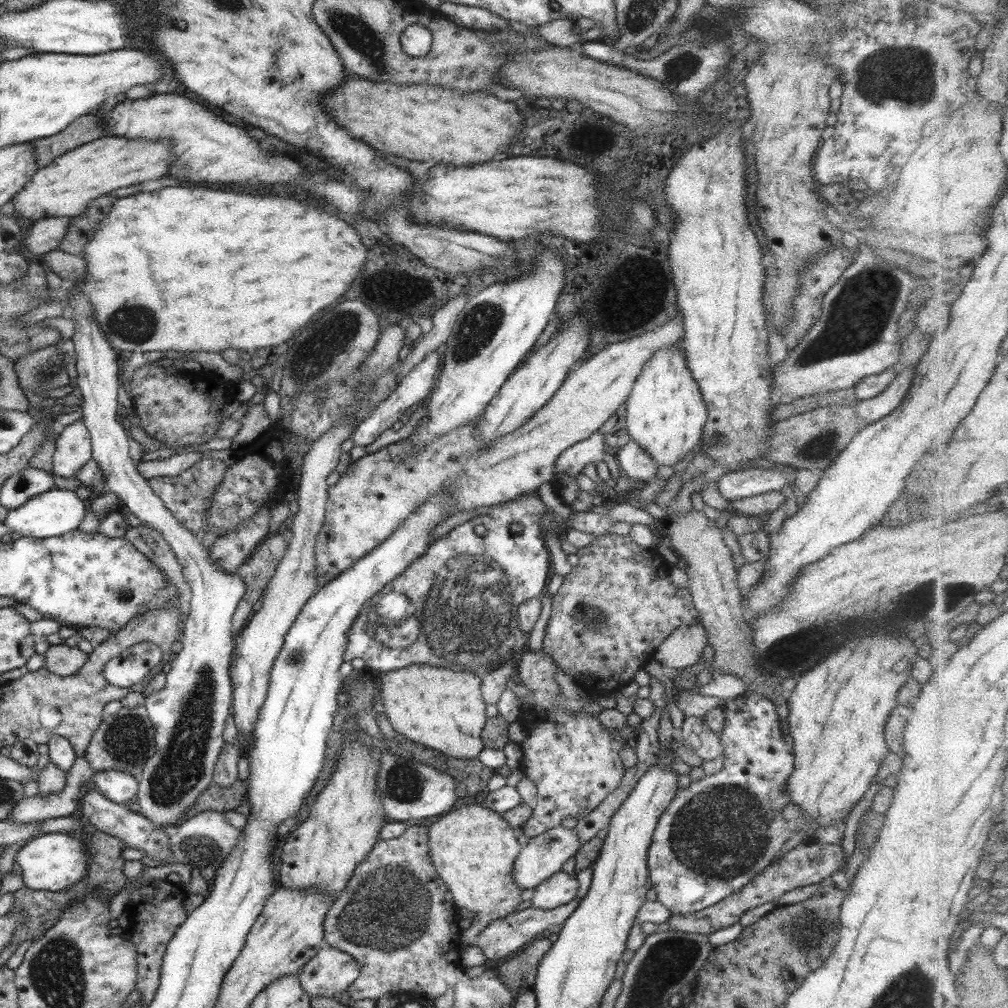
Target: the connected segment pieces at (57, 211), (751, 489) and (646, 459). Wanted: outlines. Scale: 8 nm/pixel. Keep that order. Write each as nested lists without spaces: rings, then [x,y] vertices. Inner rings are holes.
[[[114,135],[104,136],[98,140],[87,142],[74,150],[54,159],[48,166],[39,168],[30,182],[26,183],[20,193],[14,195],[15,216],[32,220],[50,217],[75,217],[84,214],[89,204],[104,195],[110,195],[112,190],[128,188],[146,180],[162,178],[170,172],[170,142],[150,142],[136,137],[129,139]]]
[[[752,467],[725,473],[719,478],[716,488],[731,502],[770,491],[780,491],[784,486],[793,486],[794,482],[795,471],[790,473],[777,467],[772,469]]]
[[[631,439],[614,457],[622,474],[634,480],[648,482],[655,478],[659,471],[654,459],[643,448],[640,448],[638,442]]]

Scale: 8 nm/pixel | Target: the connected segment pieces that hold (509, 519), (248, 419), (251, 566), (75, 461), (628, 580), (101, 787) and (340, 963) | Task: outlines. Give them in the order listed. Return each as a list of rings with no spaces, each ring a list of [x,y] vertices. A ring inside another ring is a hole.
[[[530,492],[506,502],[506,505],[498,504],[486,517],[472,517],[436,539],[426,554],[365,603],[348,631],[344,660],[350,663],[354,658],[362,658],[366,669],[374,674],[392,672],[411,664],[426,664],[482,676],[500,668],[508,660],[517,666],[521,654],[528,650],[530,636],[520,630],[519,606],[540,596],[548,580],[549,550],[539,524],[549,516],[538,493]],[[476,524],[483,524],[488,534],[484,537],[476,535]],[[512,524],[520,524],[520,532],[512,533]]]
[[[263,404],[251,405],[240,420],[240,429],[233,437],[231,450],[251,447],[271,429],[269,415]]]
[[[289,525],[281,527],[280,532],[266,538],[248,560],[238,567],[237,575],[246,585],[246,592],[240,599],[233,614],[233,632],[238,634],[254,613],[254,604],[261,600],[269,580],[274,576],[276,567],[288,549],[285,531]]]
[[[82,419],[68,424],[55,440],[53,474],[75,478],[76,472],[86,464],[91,455],[90,433]]]
[[[608,533],[595,538],[590,545],[578,549],[576,555],[579,557],[579,564],[574,567],[566,576],[563,576],[562,584],[557,593],[553,595],[551,606],[551,617],[547,622],[545,637],[543,639],[542,650],[550,655],[557,666],[564,671],[564,674],[572,676],[574,682],[586,690],[590,697],[618,691],[625,685],[633,682],[633,678],[638,670],[644,668],[644,665],[652,659],[655,650],[666,640],[669,634],[679,626],[700,623],[699,612],[695,609],[691,591],[687,588],[680,589],[672,583],[670,574],[670,565],[659,557],[656,549],[642,548],[638,546],[629,536],[620,536],[619,534]]]
[[[118,770],[97,772],[91,784],[116,805],[129,804],[139,790],[138,778]]]
[[[324,944],[323,947],[318,951],[318,954],[314,955],[314,958],[311,958],[298,972],[299,981],[302,983],[302,988],[308,996],[319,996],[320,998],[332,998],[339,1001],[335,998],[339,992],[346,991],[347,988],[359,977],[360,967],[359,964],[345,952],[334,948],[333,946],[327,946]]]

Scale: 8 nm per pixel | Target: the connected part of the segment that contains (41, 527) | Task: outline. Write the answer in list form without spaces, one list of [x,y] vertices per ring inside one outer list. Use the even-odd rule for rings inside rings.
[[[52,488],[48,492],[32,496],[22,506],[10,510],[4,524],[11,532],[22,534],[22,537],[53,538],[76,530],[86,513],[86,504],[74,491]]]

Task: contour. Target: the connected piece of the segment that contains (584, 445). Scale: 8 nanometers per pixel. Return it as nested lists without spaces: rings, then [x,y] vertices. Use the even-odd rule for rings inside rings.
[[[597,431],[590,438],[577,442],[568,450],[561,452],[555,462],[555,476],[553,478],[557,488],[561,490],[564,486],[561,478],[563,474],[576,479],[586,464],[597,465],[602,462],[606,451],[604,437]]]

